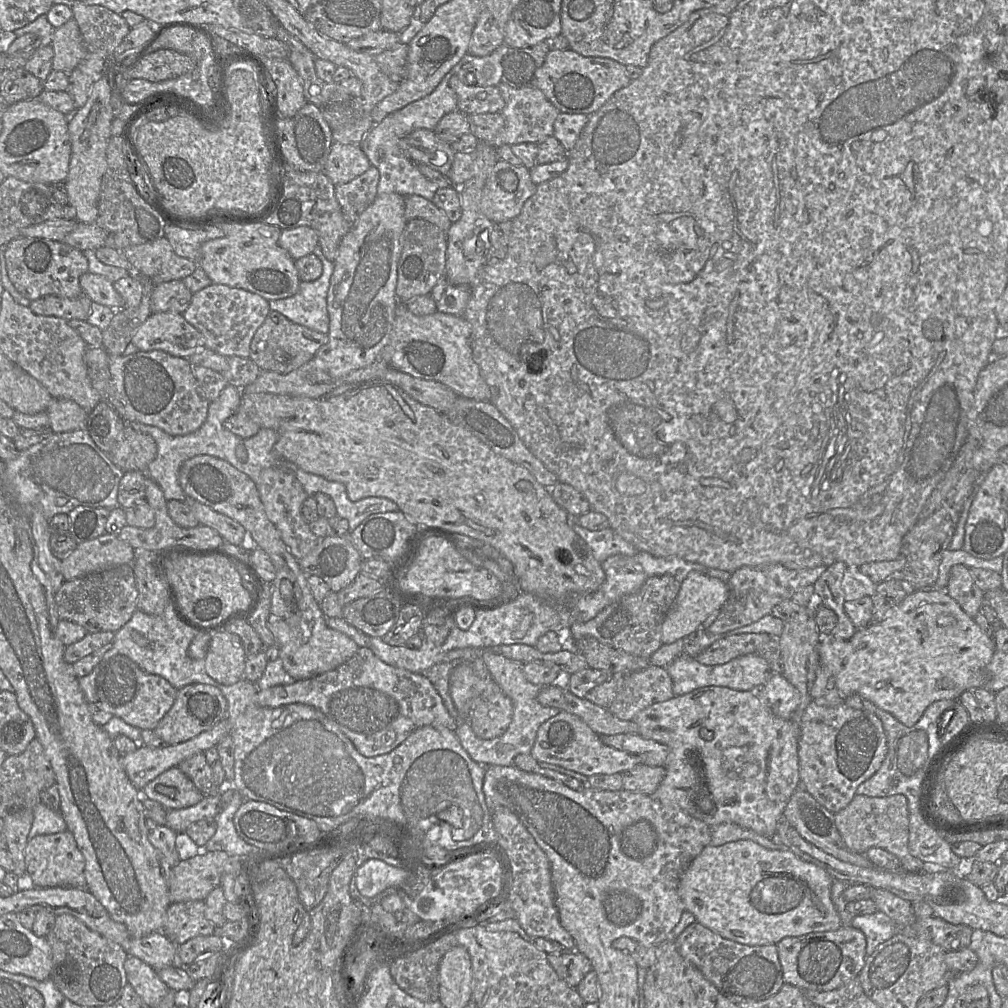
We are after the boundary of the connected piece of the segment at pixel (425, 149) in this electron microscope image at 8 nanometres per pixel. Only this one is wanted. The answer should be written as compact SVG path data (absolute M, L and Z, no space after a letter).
M417 129L399 140L404 154L415 164L425 164L447 177L455 152L434 131Z

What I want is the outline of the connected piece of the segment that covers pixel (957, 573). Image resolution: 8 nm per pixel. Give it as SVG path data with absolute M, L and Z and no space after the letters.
M963 564L951 568L945 591L971 618L977 615L984 603L984 592L975 584L969 568Z

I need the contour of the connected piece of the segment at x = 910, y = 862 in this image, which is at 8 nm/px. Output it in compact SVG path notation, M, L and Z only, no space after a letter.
M856 794L844 809L834 814L834 818L836 827L850 850L864 854L872 847L882 848L895 855L899 859L902 869L910 873L934 869L927 868L924 862L909 852L909 809L904 795L869 797Z

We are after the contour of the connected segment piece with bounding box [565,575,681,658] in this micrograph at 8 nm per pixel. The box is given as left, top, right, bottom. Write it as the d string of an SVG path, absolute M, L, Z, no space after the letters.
M671 575L650 577L636 592L606 606L593 619L587 622L574 622L567 630L566 645L592 636L605 645L635 657L650 658L662 646L662 624L677 597L680 586L681 583Z

